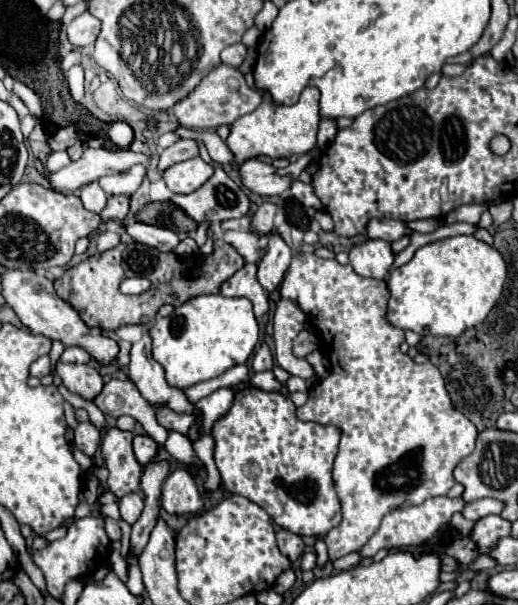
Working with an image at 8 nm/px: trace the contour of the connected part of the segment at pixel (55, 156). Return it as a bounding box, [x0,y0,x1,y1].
[47,151,71,171]

